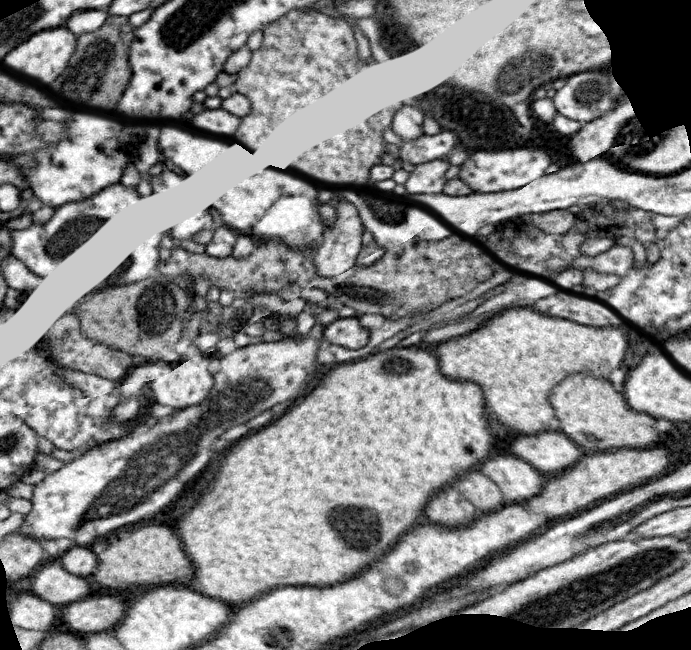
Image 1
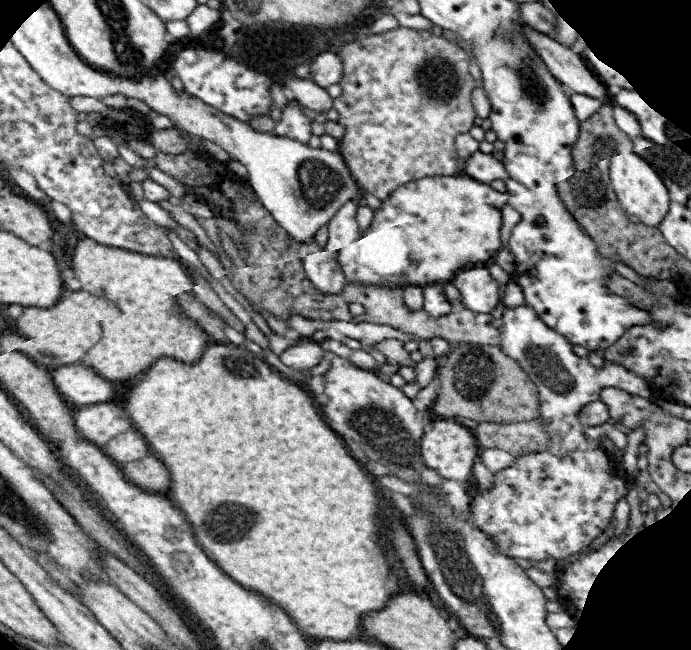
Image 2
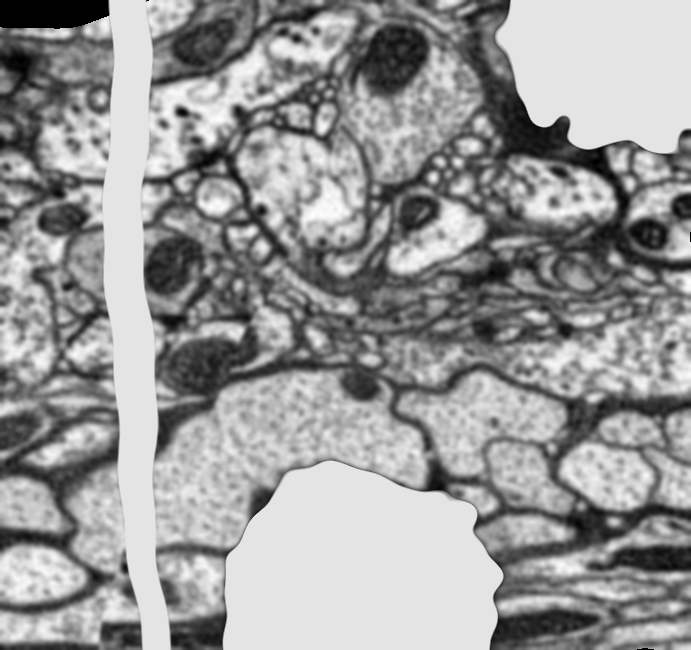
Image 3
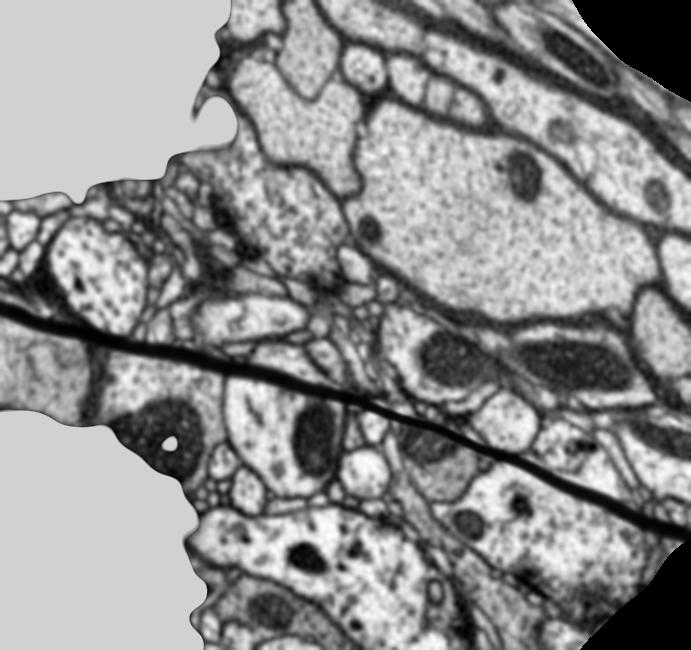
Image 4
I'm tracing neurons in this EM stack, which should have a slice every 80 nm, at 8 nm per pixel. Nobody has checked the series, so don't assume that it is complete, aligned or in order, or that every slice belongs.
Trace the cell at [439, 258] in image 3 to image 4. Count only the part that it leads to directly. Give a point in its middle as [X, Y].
[247, 317]

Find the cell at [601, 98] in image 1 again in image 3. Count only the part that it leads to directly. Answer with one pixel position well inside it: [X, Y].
[651, 165]

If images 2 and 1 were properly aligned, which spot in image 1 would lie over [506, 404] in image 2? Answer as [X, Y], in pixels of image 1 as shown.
[115, 328]

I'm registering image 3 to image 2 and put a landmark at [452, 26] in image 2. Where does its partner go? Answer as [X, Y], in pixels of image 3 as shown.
[414, 4]

